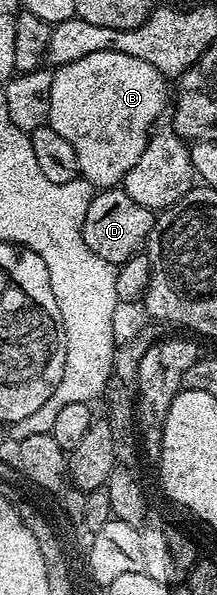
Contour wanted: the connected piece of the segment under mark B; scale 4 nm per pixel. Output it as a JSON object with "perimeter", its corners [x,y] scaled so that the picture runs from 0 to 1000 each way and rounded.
{"perimeter":[[[442,87],[364,97],[355,104],[286,108],[244,121],[235,138],[235,178],[221,213],[253,217],[327,245],[346,245],[346,266],[364,266],[364,291],[433,318],[479,319],[553,311],[585,286],[641,272],[641,259],[677,245],[687,230],[728,207],[724,193],[760,182],[765,129],[645,97],[544,87]]]}

